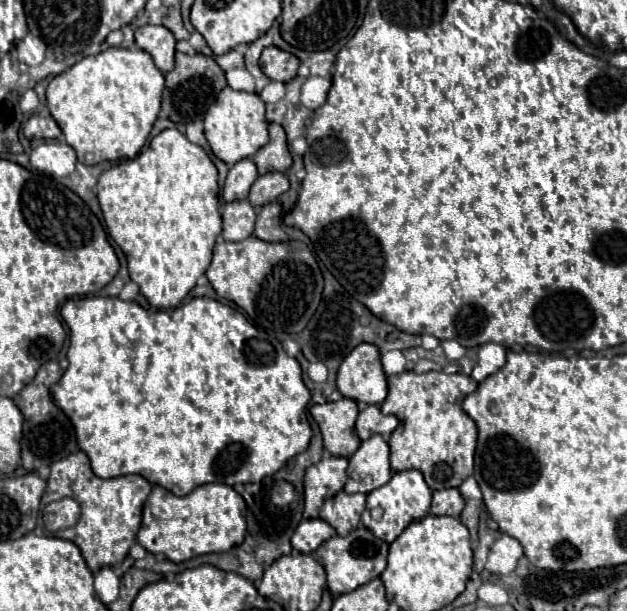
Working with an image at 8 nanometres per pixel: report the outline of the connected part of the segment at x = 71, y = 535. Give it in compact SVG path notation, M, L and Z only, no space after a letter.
M76 451L52 463L50 471L52 473L48 479L48 487L42 497L44 505L50 501L60 501L64 497L70 497L82 509L82 517L72 529L62 529L56 531L54 535L78 545L84 561L92 571L98 571L100 567L106 565L120 563L126 557L130 545L136 541L136 533L142 521L142 505L152 485L146 483L146 479L140 475L124 475L114 479L96 477L84 451Z

